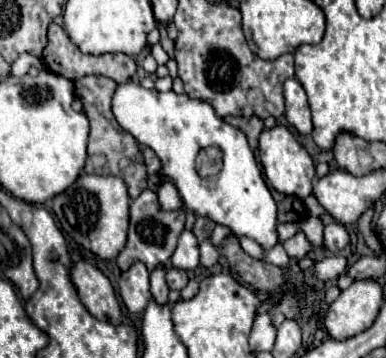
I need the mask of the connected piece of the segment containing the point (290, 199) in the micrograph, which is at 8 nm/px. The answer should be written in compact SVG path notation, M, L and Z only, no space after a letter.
M271 189L275 201L277 201L277 207L279 207L279 223L289 223L289 221L295 221L295 223L301 223L307 219L307 209L305 209L305 203L295 197L295 195L285 195L285 193L279 193L275 189Z

